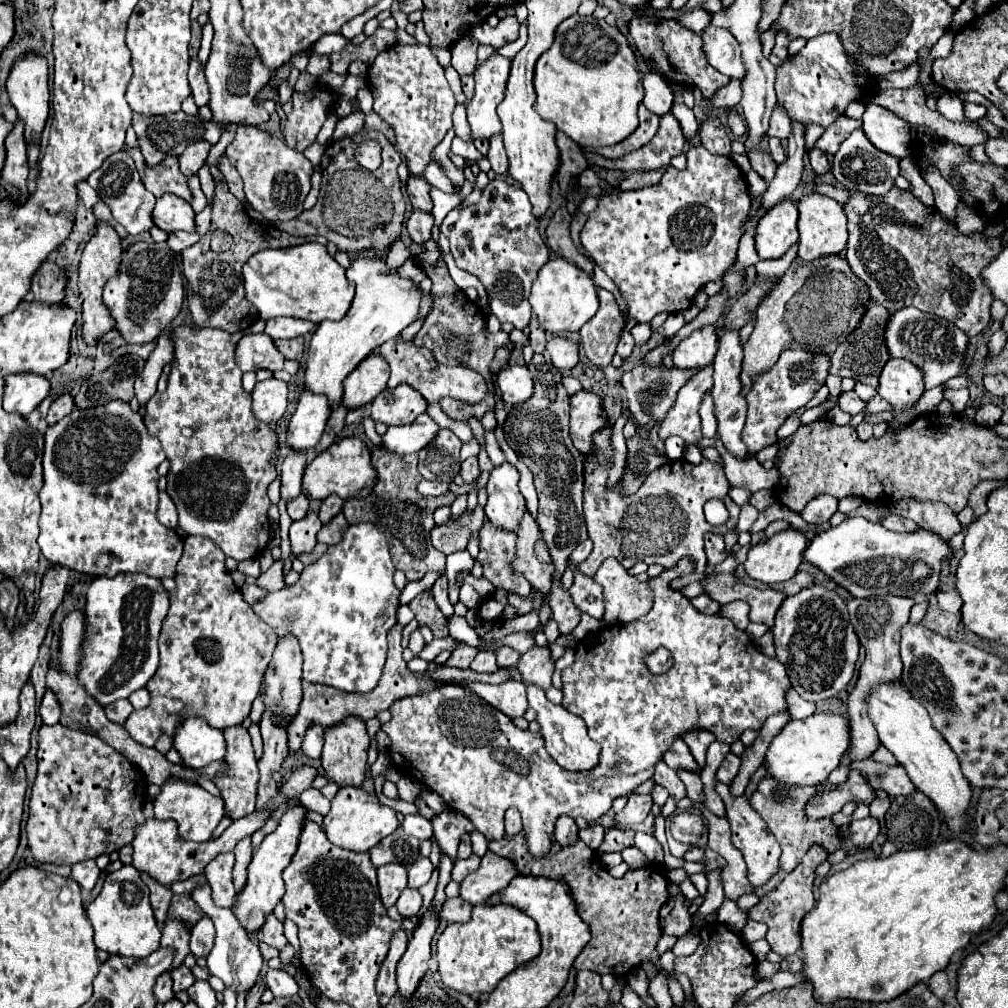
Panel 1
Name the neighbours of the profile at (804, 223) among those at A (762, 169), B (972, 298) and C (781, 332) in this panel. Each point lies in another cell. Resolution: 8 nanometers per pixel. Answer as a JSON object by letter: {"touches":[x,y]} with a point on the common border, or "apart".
{"A":"apart","B":{"touches":[846,227]},"C":{"touches":[818,258]}}

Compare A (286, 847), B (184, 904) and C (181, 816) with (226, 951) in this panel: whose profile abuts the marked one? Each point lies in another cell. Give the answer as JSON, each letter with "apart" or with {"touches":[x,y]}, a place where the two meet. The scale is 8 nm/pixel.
{"A":{"touches":[238,921]},"B":{"touches":[197,904]},"C":"apart"}

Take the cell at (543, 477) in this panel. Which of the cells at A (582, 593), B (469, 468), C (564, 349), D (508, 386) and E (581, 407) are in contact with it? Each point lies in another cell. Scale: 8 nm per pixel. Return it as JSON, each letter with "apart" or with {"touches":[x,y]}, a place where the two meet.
{"A":{"touches":[573,602]},"B":"apart","C":{"touches":[552,362]},"D":{"touches":[532,388]},"E":{"touches":[569,429]}}

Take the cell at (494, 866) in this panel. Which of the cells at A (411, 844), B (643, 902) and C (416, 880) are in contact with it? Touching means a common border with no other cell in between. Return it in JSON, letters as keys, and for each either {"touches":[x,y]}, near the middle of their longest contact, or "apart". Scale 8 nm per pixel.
{"A":"apart","B":{"touches":[505,858]},"C":"apart"}

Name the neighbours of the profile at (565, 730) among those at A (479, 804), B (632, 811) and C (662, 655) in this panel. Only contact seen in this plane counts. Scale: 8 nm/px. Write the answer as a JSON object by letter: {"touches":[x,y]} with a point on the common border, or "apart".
{"A":{"touches":[588,736]},"B":"apart","C":"apart"}

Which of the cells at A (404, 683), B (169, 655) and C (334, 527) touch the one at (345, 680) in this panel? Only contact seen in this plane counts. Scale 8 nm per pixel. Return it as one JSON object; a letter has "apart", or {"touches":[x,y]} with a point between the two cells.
{"A":{"touches":[355,691]},"B":{"touches":[264,620]},"C":{"touches":[341,539]}}

